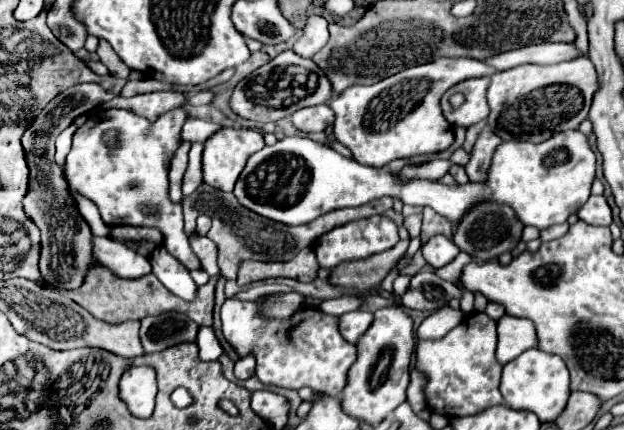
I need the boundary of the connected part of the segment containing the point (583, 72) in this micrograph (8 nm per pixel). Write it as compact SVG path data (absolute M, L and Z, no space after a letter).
M573 57L571 61L563 61L557 65L519 65L507 71L497 71L491 75L491 85L487 91L487 101L491 113L487 117L487 125L499 135L503 141L531 141L541 143L555 133L577 129L579 123L587 117L591 107L591 97L597 91L597 73L589 57Z

